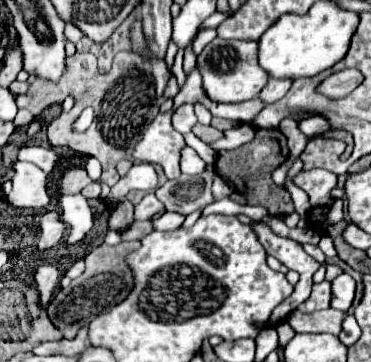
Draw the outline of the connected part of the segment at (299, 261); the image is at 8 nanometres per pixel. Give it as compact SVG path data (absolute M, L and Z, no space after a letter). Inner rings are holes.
M256 223L252 225L252 229L256 231L262 247L266 249L268 255L274 255L280 263L284 263L288 269L292 271L298 271L300 273L300 281L296 283L294 287L294 293L284 299L270 315L268 319L268 325L278 325L282 321L286 321L286 317L300 305L304 303L308 297L310 297L310 291L312 291L312 275L316 273L316 269L320 267L320 263L316 259L312 259L300 243L292 241L292 239L284 239L284 237L278 237L270 231L268 225L264 223Z

